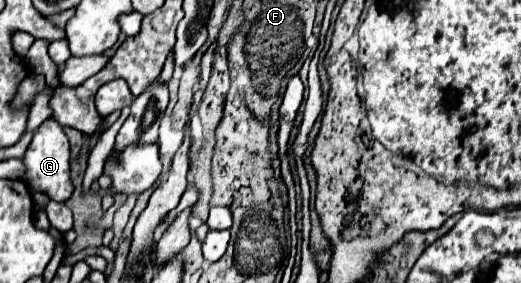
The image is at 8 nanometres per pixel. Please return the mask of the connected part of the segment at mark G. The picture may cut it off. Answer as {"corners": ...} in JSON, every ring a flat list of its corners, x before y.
{"corners":[[48,119,36,129,34,139,24,155,24,165,26,165,24,183,28,183,30,191,44,193,58,203,64,203,66,199,70,199,74,191,74,185,70,179,70,147,68,147,68,137,62,131,60,123,56,123,54,119]]}

